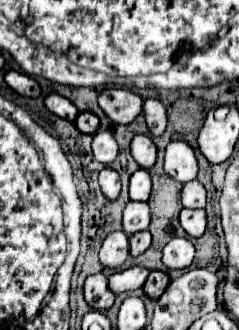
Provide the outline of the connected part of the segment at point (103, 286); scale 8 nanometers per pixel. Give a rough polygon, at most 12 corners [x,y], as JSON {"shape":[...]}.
{"shape":[[104,274],[88,276],[84,300],[94,310],[108,310],[114,294]]}

